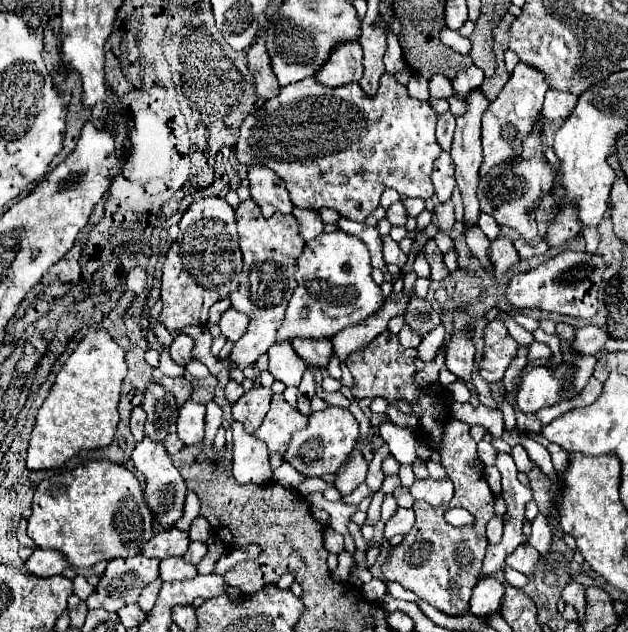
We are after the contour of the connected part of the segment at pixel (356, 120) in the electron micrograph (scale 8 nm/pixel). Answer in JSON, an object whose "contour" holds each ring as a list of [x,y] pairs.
{"contour":[[[389,72],[383,74],[381,78],[381,86],[379,86],[379,92],[375,96],[367,96],[363,94],[363,90],[359,88],[359,84],[349,84],[347,88],[323,88],[321,84],[315,84],[315,78],[309,76],[309,78],[303,78],[295,84],[289,84],[289,86],[283,86],[281,88],[281,94],[267,100],[263,110],[259,110],[257,116],[247,116],[241,124],[241,134],[239,134],[239,140],[237,140],[237,146],[235,146],[235,154],[237,154],[237,160],[245,166],[255,166],[255,164],[265,164],[269,166],[281,180],[285,180],[287,184],[287,190],[291,194],[291,200],[297,208],[311,208],[311,210],[317,210],[321,206],[327,206],[327,208],[333,208],[337,210],[341,216],[349,218],[349,220],[355,220],[355,222],[365,222],[367,216],[379,206],[379,196],[385,188],[395,188],[399,194],[403,196],[415,196],[415,198],[431,198],[433,196],[433,184],[431,184],[431,170],[433,170],[433,162],[435,158],[441,154],[441,148],[435,140],[435,124],[437,124],[437,112],[431,108],[429,100],[419,100],[419,98],[411,98],[409,92],[407,92],[407,86],[405,84],[399,84]]]}

